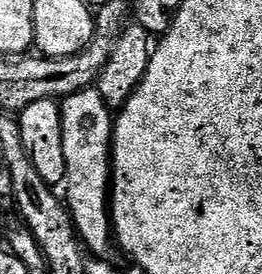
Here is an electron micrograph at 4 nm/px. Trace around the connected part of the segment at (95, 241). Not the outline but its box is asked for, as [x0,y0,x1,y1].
[61,88,115,256]

